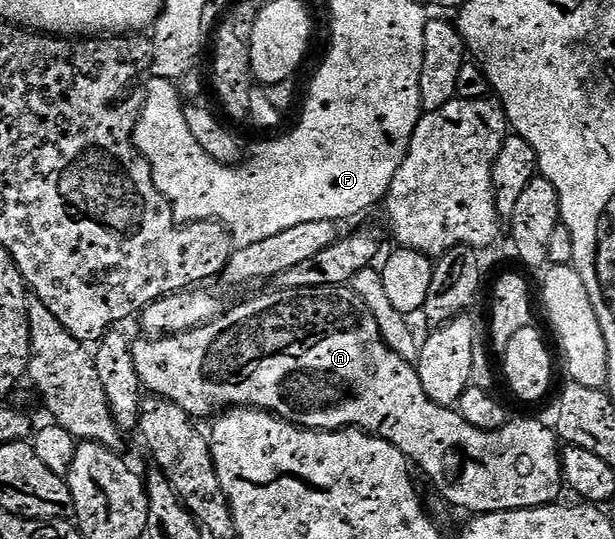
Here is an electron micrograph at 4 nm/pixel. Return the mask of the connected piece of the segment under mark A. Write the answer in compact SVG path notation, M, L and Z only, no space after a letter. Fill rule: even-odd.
M349 285L345 286L325 286L324 288L292 288L291 290L280 290L277 288L271 289L271 294L262 294L259 298L250 298L247 302L242 302L239 306L234 306L231 308L223 309L222 313L218 315L218 317L213 318L211 322L205 322L202 326L197 326L196 328L192 328L188 332L184 332L183 334L172 334L169 336L142 336L142 339L135 341L133 343L132 349L134 351L134 363L136 364L136 372L140 376L140 380L142 381L143 387L153 397L155 398L163 398L164 400L172 400L172 404L176 404L180 408L184 408L184 412L188 412L190 417L195 420L201 420L201 418L206 418L209 416L213 410L218 410L217 412L225 411L227 408L253 408L256 410L267 410L269 414L274 414L277 418L283 418L286 422L292 423L294 426L300 426L304 430L362 430L365 434L375 434L377 438L382 438L388 444L392 444L393 446L400 451L407 460L409 460L415 467L418 466L420 469L426 473L426 478L431 482L432 485L438 489L438 494L443 498L446 502L451 502L454 506L459 506L462 510L471 510L469 513L471 515L477 516L479 514L491 514L492 512L500 512L501 510L527 510L528 508L532 508L533 506L539 508L545 508L551 504L557 503L559 501L558 493L561 490L564 490L564 479L562 476L562 456L560 453L560 439L555 433L553 429L550 430L545 426L542 422L537 422L534 418L518 418L515 420L508 420L505 424L499 428L499 430L492 431L482 431L480 428L473 427L472 424L466 421L464 416L459 414L457 409L441 406L440 404L436 404L432 399L428 396L428 392L424 392L424 384L420 384L420 376L418 375L418 367L415 365L413 361L408 359L404 359L397 354L396 351L393 351L392 348L389 347L389 344L385 342L382 338L380 325L377 324L376 316L372 311L369 310L368 304L365 303L365 300L362 299L354 289L352 289Z

